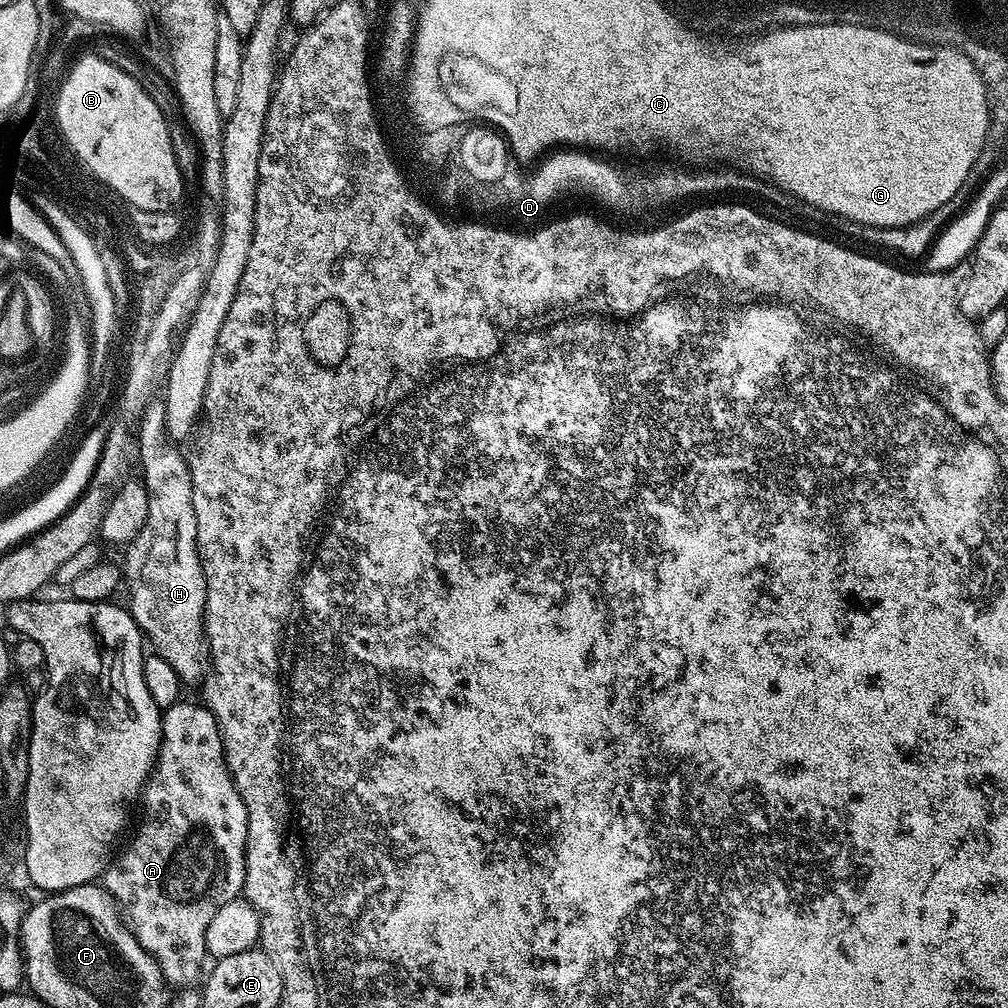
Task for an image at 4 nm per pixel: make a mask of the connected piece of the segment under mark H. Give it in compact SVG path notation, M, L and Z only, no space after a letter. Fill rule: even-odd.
M152 408L148 420L139 417L138 468L144 471L142 483L149 496L149 510L145 525L127 545L128 557L122 563L122 572L132 581L128 584L127 607L134 622L140 627L143 639L153 644L155 655L166 658L170 666L180 675L181 681L199 681L206 672L206 637L204 634L204 603L206 602L206 582L200 566L200 552L196 549L196 523L194 522L194 494L190 482L190 470L183 451L166 443L164 430L164 408Z

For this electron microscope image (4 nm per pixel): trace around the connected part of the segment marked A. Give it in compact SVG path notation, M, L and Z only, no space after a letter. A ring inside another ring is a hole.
M177 702L163 709L160 722L160 749L156 754L156 763L148 773L148 781L144 784L142 793L144 813L140 816L140 825L137 826L132 841L125 846L124 853L120 857L117 855L102 873L102 887L115 901L117 909L122 913L124 924L137 942L156 960L156 965L160 967L160 973L163 974L165 981L169 985L178 984L176 986L192 986L201 979L200 967L203 966L204 960L206 961L206 926L210 926L210 918L214 918L214 914L218 914L218 910L222 910L226 902L237 899L244 891L244 847L248 837L248 815L236 784L232 781L228 764L224 761L220 727L216 725L214 714L203 703L184 703Z

